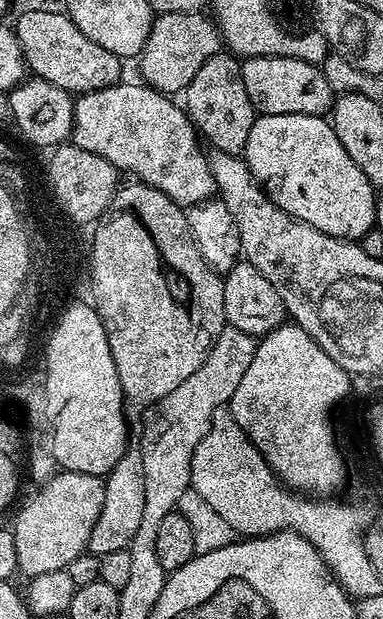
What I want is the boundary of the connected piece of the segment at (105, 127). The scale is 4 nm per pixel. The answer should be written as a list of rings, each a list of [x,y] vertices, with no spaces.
[[[122,80],[116,86],[80,95],[73,104],[72,145],[103,156],[117,171],[126,170],[136,181],[159,188],[183,208],[212,199],[216,182],[189,115],[172,97],[146,84],[138,85]]]

